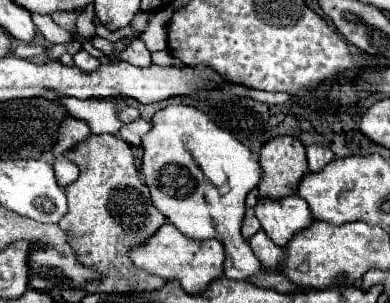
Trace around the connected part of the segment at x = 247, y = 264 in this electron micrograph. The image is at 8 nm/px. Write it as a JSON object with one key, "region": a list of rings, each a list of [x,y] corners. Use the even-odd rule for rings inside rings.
{"region":[[[169,105],[153,115],[151,131],[143,135],[143,175],[145,183],[151,191],[151,199],[155,207],[187,237],[191,239],[219,239],[225,245],[225,277],[229,279],[247,279],[261,271],[259,259],[253,255],[249,243],[241,237],[241,223],[245,215],[245,197],[247,193],[259,185],[261,179],[261,167],[253,153],[237,141],[227,129],[221,129],[215,125],[209,115],[201,109],[187,107],[187,105]],[[213,135],[213,139],[223,141],[223,147],[231,147],[227,157],[237,157],[235,161],[229,159],[229,171],[227,171],[227,183],[229,193],[219,195],[219,191],[205,183],[203,171],[189,171],[189,157],[193,155],[187,151],[187,145],[183,137],[205,137]]]}

